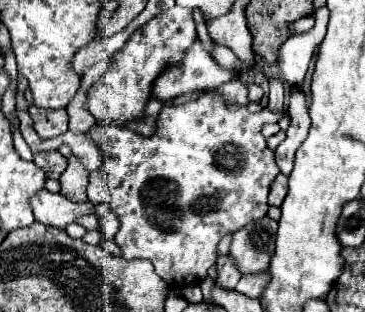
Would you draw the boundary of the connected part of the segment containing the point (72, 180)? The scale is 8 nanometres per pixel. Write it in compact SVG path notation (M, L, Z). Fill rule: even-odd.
M71 154L67 170L59 178L61 188L63 188L61 192L75 202L87 202L87 196L85 196L87 176L89 176L89 170L79 162L79 158L75 154Z

